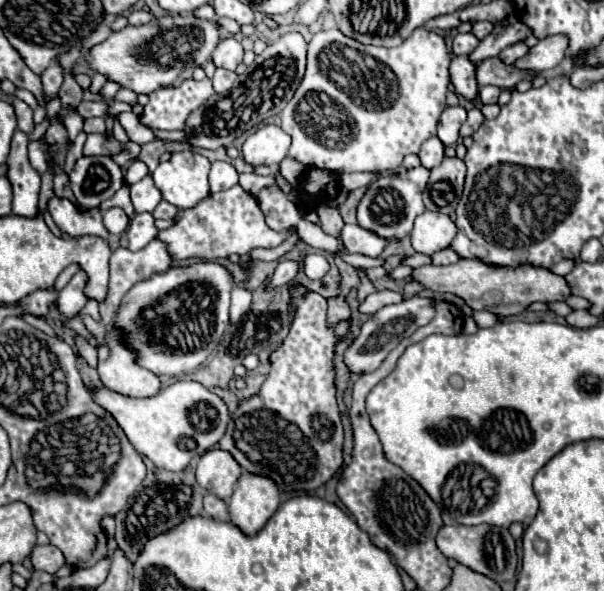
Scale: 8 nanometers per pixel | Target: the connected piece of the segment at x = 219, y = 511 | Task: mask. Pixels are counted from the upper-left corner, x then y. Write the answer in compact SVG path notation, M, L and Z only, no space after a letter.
M208 493L208 495L204 497L204 513L206 513L208 517L218 519L218 521L228 521L228 519L230 519L226 503L224 503L220 497L212 495L212 493Z

